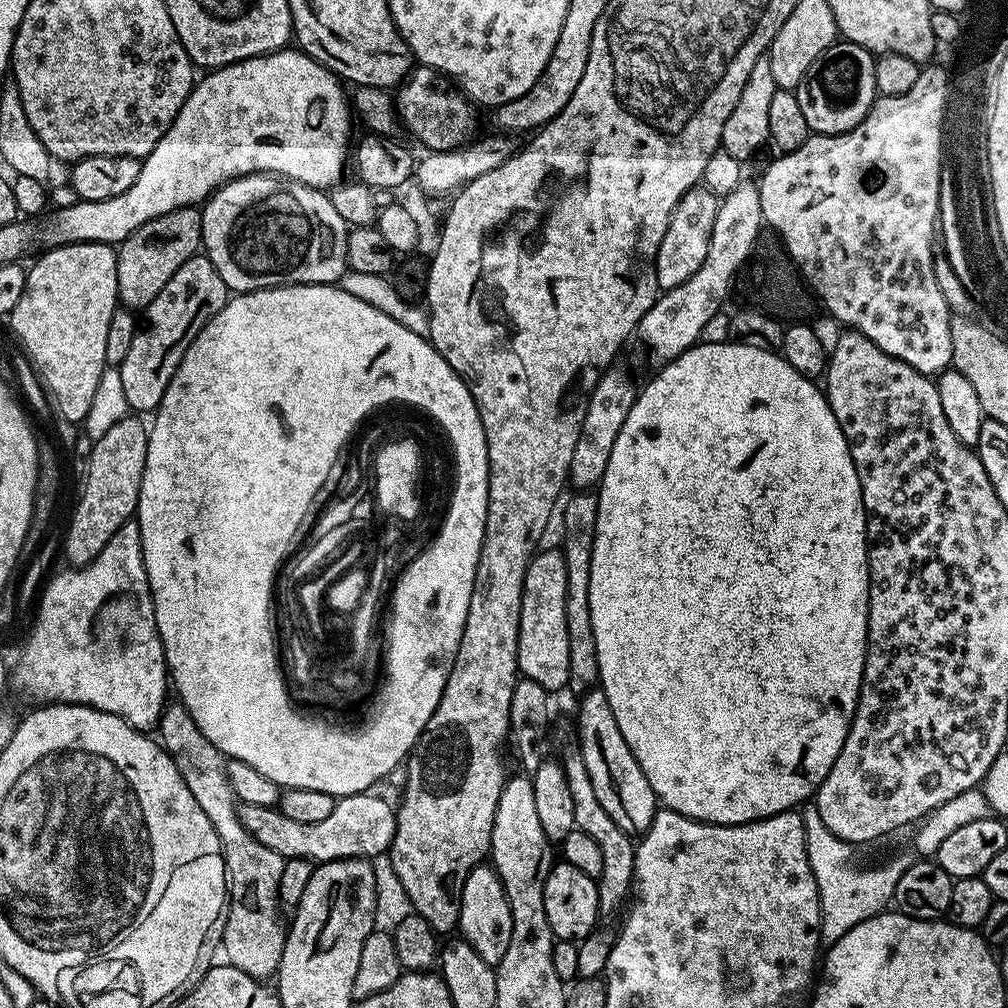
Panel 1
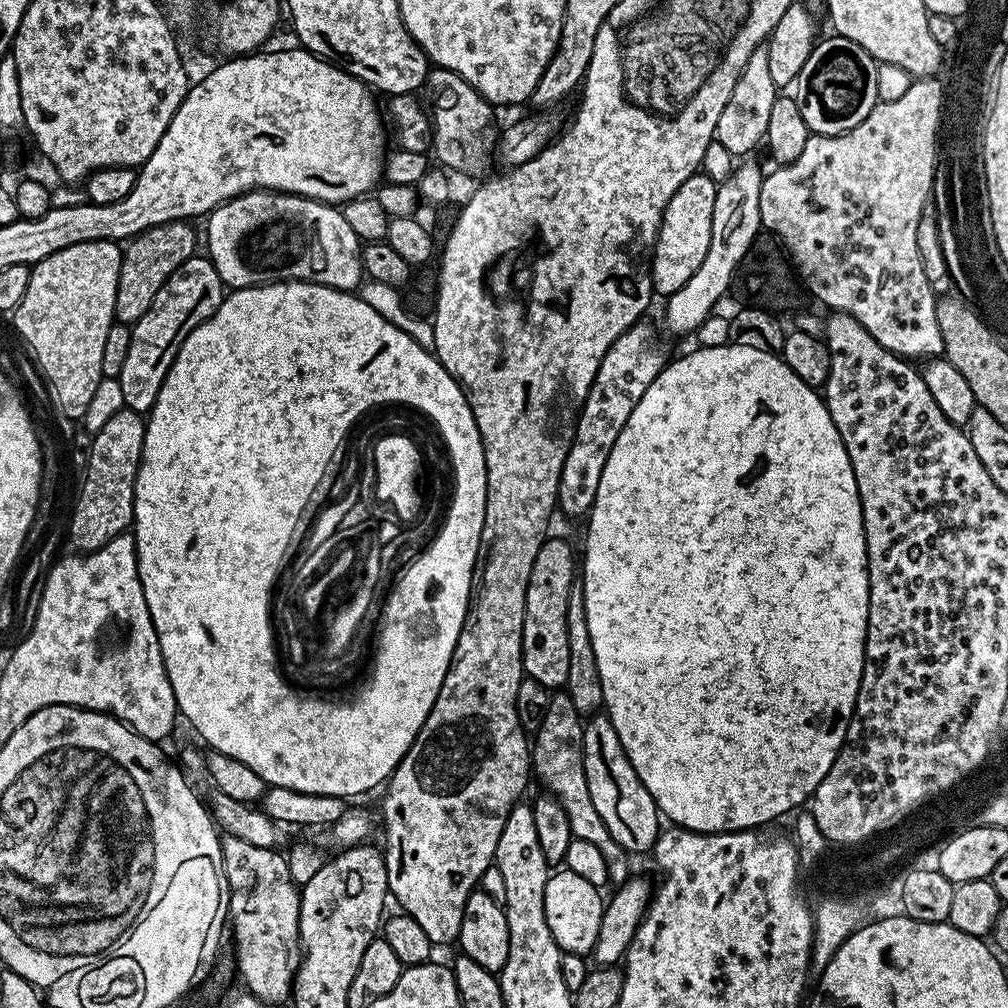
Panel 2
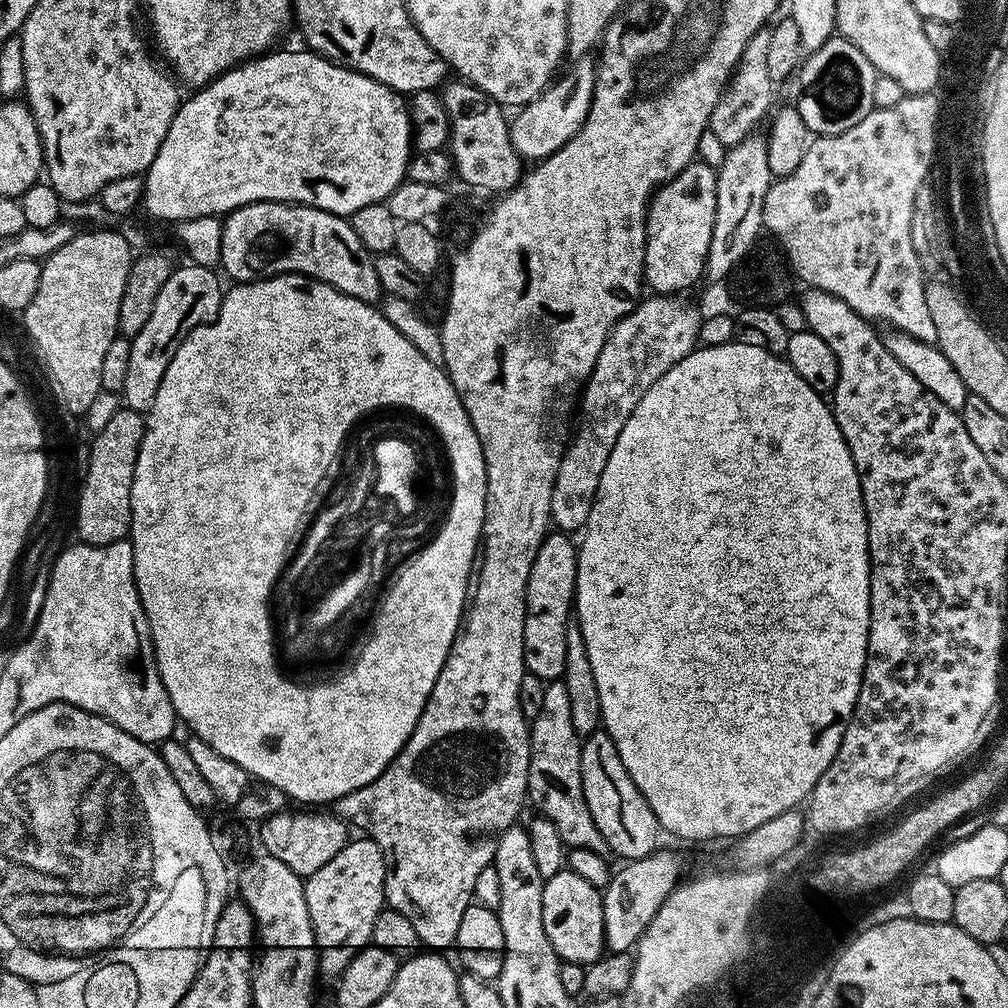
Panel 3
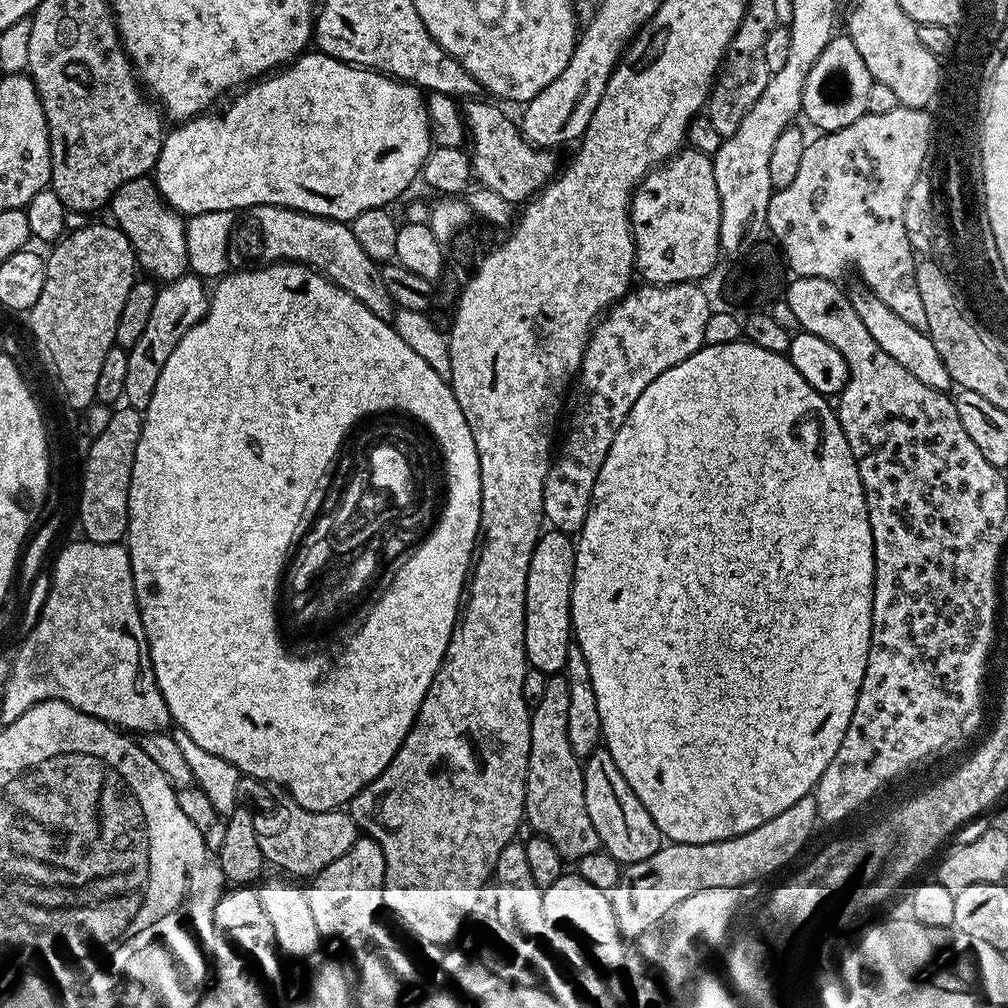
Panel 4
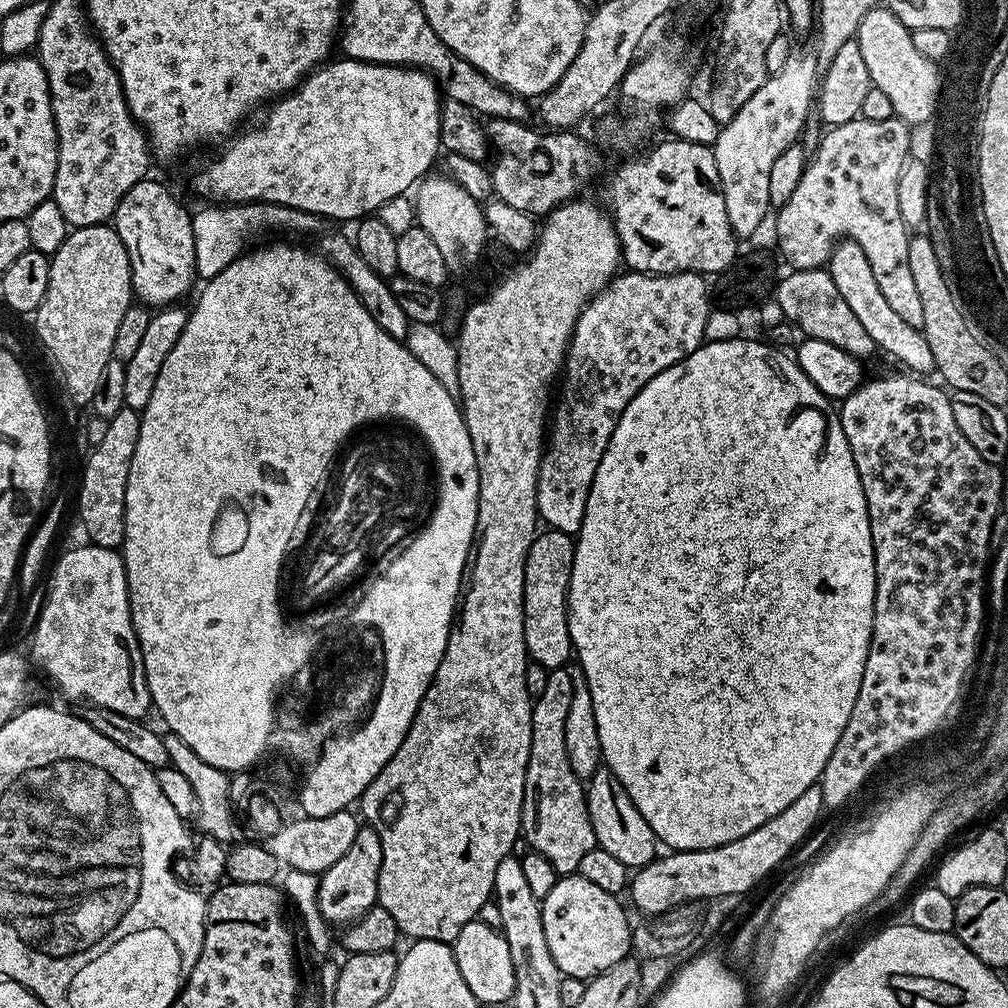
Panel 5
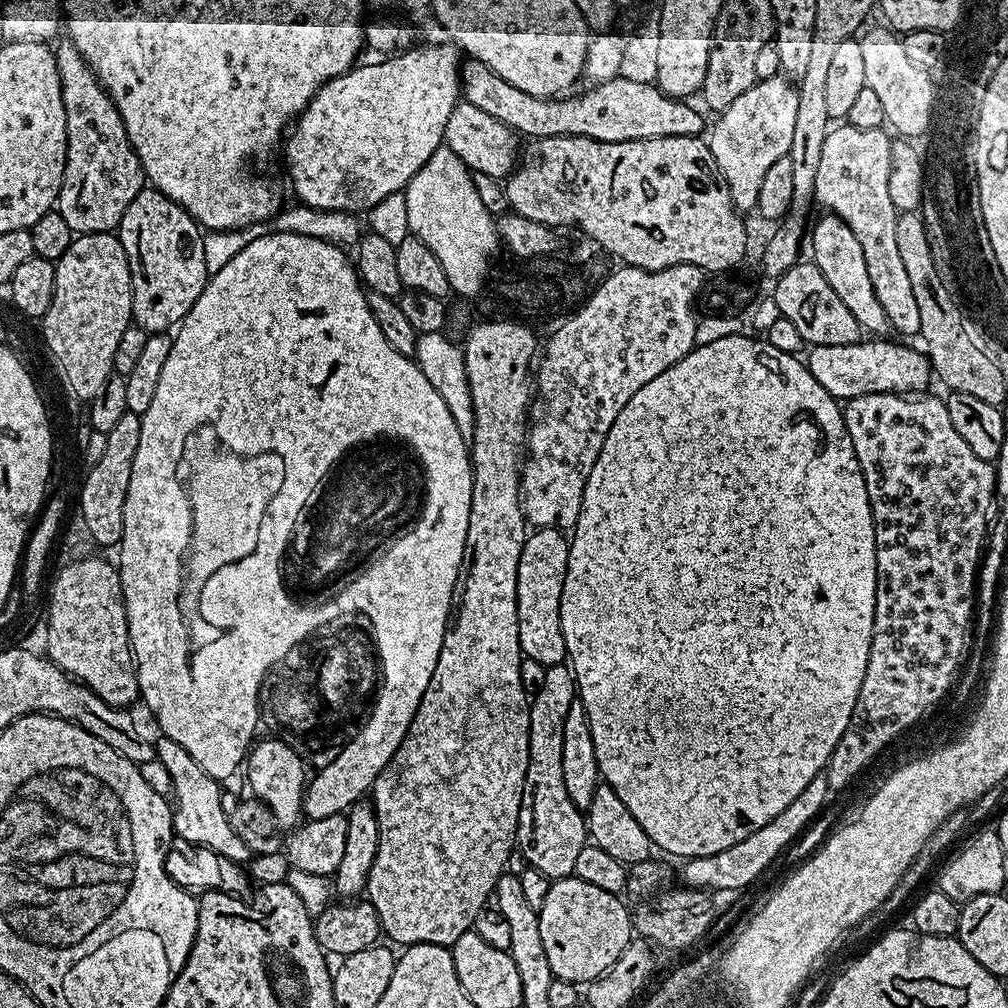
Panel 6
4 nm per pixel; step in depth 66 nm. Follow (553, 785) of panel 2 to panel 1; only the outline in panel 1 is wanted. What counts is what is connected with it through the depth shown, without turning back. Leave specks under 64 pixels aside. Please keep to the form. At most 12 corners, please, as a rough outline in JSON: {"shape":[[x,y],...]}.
{"shape":[[579,743],[562,757],[574,822],[604,855],[602,908],[629,899],[633,837],[606,814]]}

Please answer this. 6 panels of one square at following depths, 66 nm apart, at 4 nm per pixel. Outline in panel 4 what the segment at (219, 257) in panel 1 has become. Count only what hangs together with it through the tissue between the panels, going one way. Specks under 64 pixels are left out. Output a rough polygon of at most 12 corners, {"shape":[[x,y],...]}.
{"shape":[[260,204],[231,251],[315,268],[383,320],[381,265],[347,223]]}

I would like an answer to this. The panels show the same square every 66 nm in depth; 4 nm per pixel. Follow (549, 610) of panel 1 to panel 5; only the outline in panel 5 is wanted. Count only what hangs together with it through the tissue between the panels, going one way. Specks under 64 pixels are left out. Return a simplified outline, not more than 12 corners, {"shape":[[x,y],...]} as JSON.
{"shape":[[544,530],[526,554],[529,661],[573,659],[568,587],[576,549]]}

